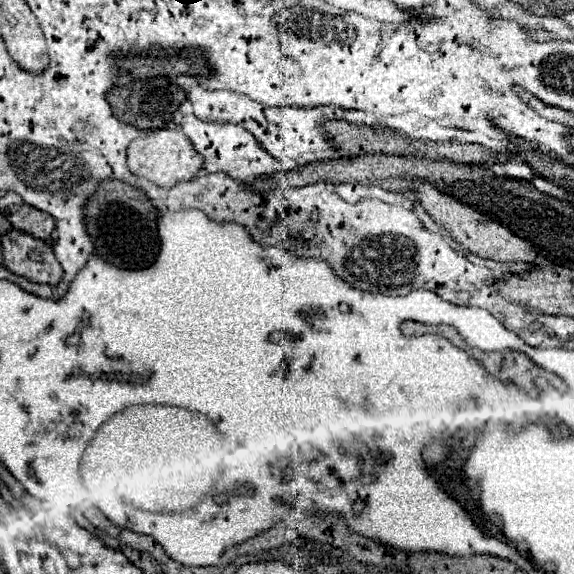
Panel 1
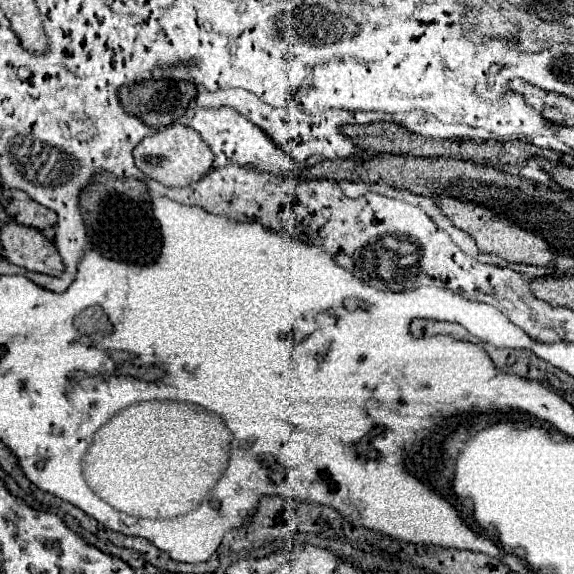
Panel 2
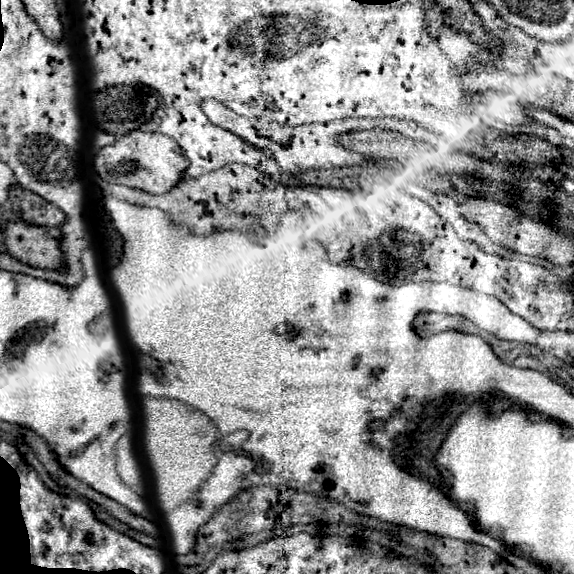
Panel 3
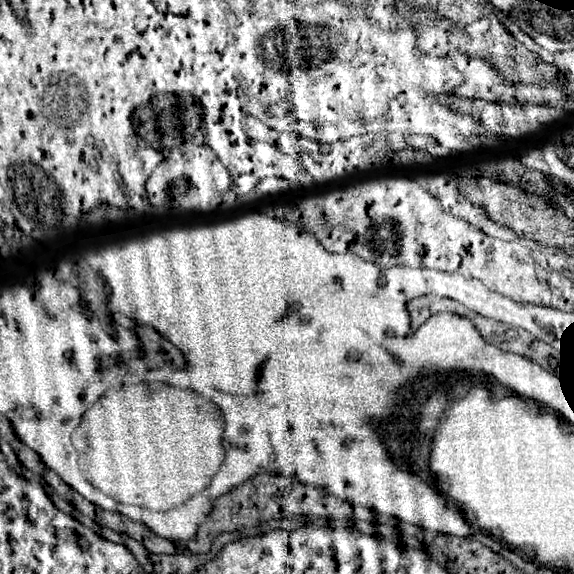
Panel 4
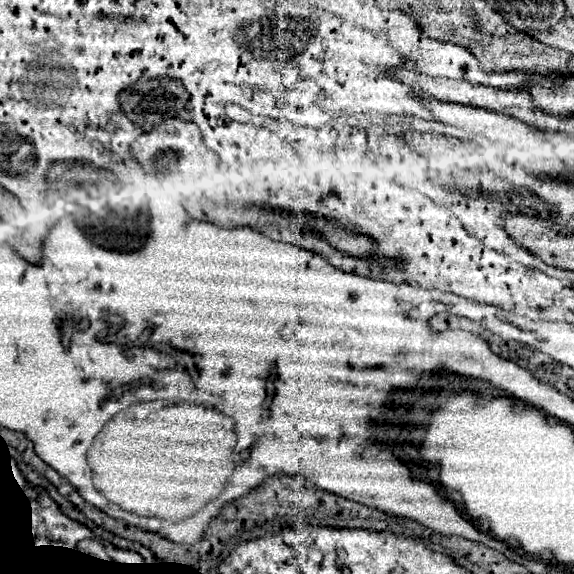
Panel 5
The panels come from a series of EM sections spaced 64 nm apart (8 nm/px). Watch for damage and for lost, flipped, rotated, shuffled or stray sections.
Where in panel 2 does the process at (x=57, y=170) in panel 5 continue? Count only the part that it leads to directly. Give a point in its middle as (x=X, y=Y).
(x=117, y=212)

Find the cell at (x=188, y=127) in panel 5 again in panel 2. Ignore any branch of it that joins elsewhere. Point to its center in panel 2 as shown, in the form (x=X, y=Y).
(x=177, y=157)

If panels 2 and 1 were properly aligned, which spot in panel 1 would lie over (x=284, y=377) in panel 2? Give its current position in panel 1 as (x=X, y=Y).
(x=277, y=379)

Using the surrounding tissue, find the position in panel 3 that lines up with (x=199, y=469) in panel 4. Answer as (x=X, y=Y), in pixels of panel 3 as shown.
(x=187, y=479)

